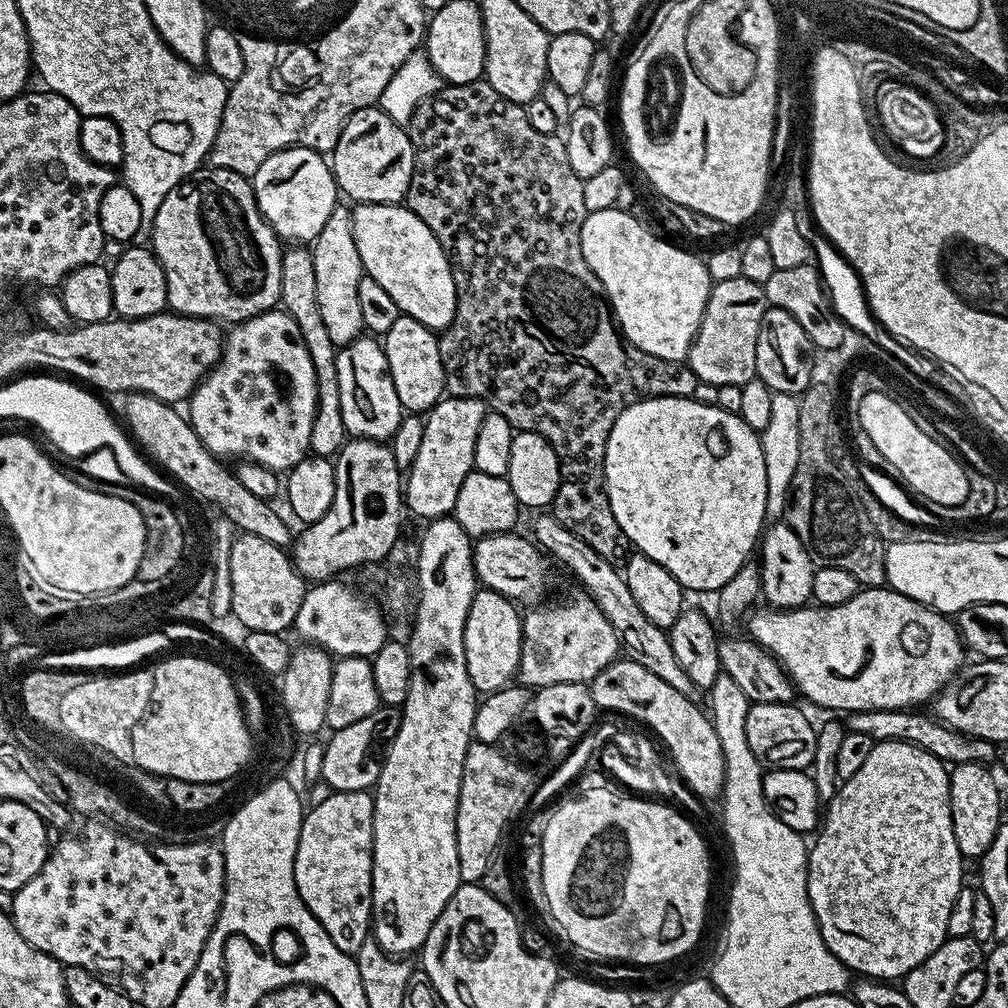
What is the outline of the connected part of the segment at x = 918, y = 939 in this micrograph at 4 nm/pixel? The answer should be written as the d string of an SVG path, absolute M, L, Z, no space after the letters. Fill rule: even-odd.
M881 740L876 743L874 750L870 750L865 764L855 772L854 778L843 781L837 787L835 796L823 813L822 827L815 833L816 841L811 841L808 850L808 900L812 904L816 925L820 928L826 946L844 963L844 967L853 973L862 972L858 974L868 978L879 978L884 982L895 981L897 978L903 978L910 970L914 970L914 966L918 966L926 958L930 958L930 954L934 954L934 950L938 950L938 946L942 946L942 942L949 937L950 906L954 906L954 898L958 898L960 889L965 883L965 861L958 850L958 842L954 842L949 775L949 769L944 761L934 758L934 754L910 742Z

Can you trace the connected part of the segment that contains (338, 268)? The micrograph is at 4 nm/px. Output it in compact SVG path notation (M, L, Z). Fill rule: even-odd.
M337 206L326 218L326 226L311 241L310 251L314 258L314 274L318 278L318 310L322 310L322 322L330 334L330 342L343 346L354 342L365 331L362 307L358 300L358 282L365 276L358 258L358 246L354 246L351 211Z

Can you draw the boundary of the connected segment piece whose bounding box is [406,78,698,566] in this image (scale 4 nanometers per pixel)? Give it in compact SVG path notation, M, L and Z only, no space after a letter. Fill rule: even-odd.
M481 78L469 84L441 87L440 91L419 104L406 128L412 137L412 145L416 148L414 174L410 178L406 206L411 212L418 214L418 218L422 218L426 226L430 226L434 238L438 238L448 256L456 287L456 313L450 326L438 336L447 395L473 396L483 400L491 411L502 414L502 418L506 418L506 422L510 422L516 432L536 432L546 438L560 463L560 489L552 499L550 514L558 518L558 522L562 522L562 526L566 526L570 534L582 538L586 546L591 546L597 554L602 554L606 562L623 565L630 555L630 545L622 526L618 526L614 518L614 510L610 510L608 490L604 487L604 455L608 435L618 414L640 400L653 400L659 396L691 398L698 383L696 375L690 371L687 363L663 360L654 354L646 354L641 348L625 343L622 339L602 282L590 270L582 254L580 231L582 222L588 215L586 198L582 195L584 182L578 174L574 174L574 166L570 166L567 143L559 135L551 136L534 130L534 126L530 126L530 118L526 118L523 104L515 104L510 102L510 98L502 98L502 94L498 94L498 90L494 90L487 79Z

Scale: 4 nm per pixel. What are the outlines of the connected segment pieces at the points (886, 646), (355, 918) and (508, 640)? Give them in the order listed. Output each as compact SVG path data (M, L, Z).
M887 586L883 588L864 588L857 592L854 598L850 598L850 602L842 602L838 606L830 606L829 608L801 606L791 610L781 610L771 606L763 607L764 608L757 607L755 611L747 617L747 635L755 640L756 643L768 649L768 651L776 657L781 668L783 668L784 671L788 673L788 677L792 679L797 693L799 693L801 697L805 696L810 703L817 704L820 708L841 708L841 713L844 714L849 712L865 712L866 710L894 710L895 708L912 710L917 706L927 705L929 701L952 681L952 677L955 676L966 663L964 642L961 640L959 632L956 631L955 623L953 623L945 613L937 612L935 608L928 608L925 604L914 602L902 594L893 592L892 589Z
M332 790L326 802L319 803L318 806L309 807L304 813L300 841L298 842L298 850L296 851L296 861L294 862L296 889L302 898L302 902L312 911L317 922L324 927L326 934L330 934L334 946L338 946L338 950L349 954L355 954L362 946L362 942L369 939L370 925L372 923L372 815L374 814L372 797L373 793L371 791L338 792Z
M481 587L474 594L474 602L470 602L470 614L466 614L466 670L470 670L470 682L477 693L497 692L499 688L509 687L520 670L520 651L524 641L524 626L521 613L516 613L517 605L498 594L493 588Z

